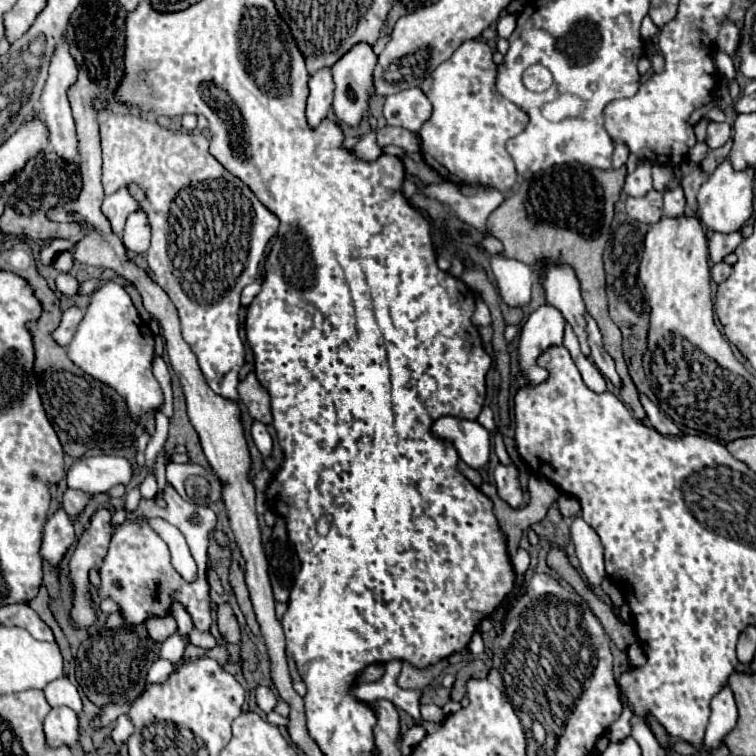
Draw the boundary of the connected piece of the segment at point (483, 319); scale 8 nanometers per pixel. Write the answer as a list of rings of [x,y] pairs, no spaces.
[[[481,300],[477,302],[477,308],[475,308],[475,312],[473,312],[471,322],[473,322],[475,326],[489,326],[489,324],[491,324],[491,314],[489,314],[489,308],[487,308]]]

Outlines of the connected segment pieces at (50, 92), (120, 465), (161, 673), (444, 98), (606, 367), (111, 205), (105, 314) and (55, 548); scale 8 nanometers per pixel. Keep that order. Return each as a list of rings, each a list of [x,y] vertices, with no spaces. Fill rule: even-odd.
[[[63,40],[61,44],[55,46],[55,52],[53,52],[53,58],[51,58],[51,64],[49,64],[49,78],[47,78],[45,88],[43,88],[43,94],[41,94],[41,110],[45,114],[45,124],[47,124],[47,130],[49,130],[49,144],[67,162],[77,160],[75,122],[73,122],[73,116],[71,116],[69,98],[67,98],[67,90],[75,82],[77,82],[77,64],[75,64],[75,58],[71,56],[69,44]]]
[[[91,456],[77,460],[67,472],[67,484],[87,494],[109,492],[117,484],[129,484],[133,464],[121,456]]]
[[[159,658],[159,660],[151,666],[151,670],[149,670],[149,674],[147,674],[147,684],[165,682],[165,678],[167,678],[171,672],[173,672],[173,662],[169,662],[169,660],[165,660],[165,658]]]
[[[467,40],[423,80],[421,90],[433,104],[433,114],[419,130],[421,154],[443,180],[493,186],[495,190],[509,192],[517,180],[517,172],[505,144],[527,128],[529,118],[495,92],[497,66],[491,56],[493,52],[487,42]]]
[[[585,312],[585,322],[587,322],[585,332],[587,332],[587,340],[589,340],[593,364],[599,368],[599,372],[601,372],[607,380],[611,380],[617,388],[621,388],[621,386],[623,386],[623,380],[621,380],[621,376],[619,376],[617,368],[615,368],[615,360],[613,360],[613,358],[607,354],[607,350],[603,348],[601,332],[599,332],[599,328],[597,328],[597,322],[591,318],[589,312]]]
[[[127,186],[119,188],[111,196],[105,196],[103,206],[101,206],[103,214],[109,218],[109,222],[113,226],[113,232],[119,234],[119,236],[123,234],[123,226],[125,226],[127,216],[131,212],[135,212],[137,208],[139,208],[139,202],[131,196],[131,192],[129,192]]]
[[[107,282],[93,294],[85,318],[67,346],[67,354],[83,372],[113,386],[127,400],[133,416],[147,420],[149,434],[155,432],[153,414],[163,404],[163,392],[151,372],[153,336],[119,284]]]
[[[57,508],[53,516],[45,522],[43,528],[43,544],[41,544],[41,556],[51,562],[53,566],[59,564],[59,560],[65,556],[67,548],[75,542],[75,532],[69,516],[63,508]]]

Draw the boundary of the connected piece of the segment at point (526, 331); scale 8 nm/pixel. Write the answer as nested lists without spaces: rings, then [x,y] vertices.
[[[551,304],[539,306],[523,324],[519,336],[519,364],[531,382],[537,384],[547,378],[545,370],[541,370],[535,360],[541,350],[563,344],[563,328],[565,318]]]

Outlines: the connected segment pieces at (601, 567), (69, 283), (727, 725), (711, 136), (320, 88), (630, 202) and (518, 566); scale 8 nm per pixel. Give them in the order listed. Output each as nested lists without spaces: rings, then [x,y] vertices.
[[[577,516],[571,524],[571,536],[575,542],[575,550],[581,562],[581,568],[587,576],[587,582],[597,588],[605,580],[605,564],[603,564],[603,546],[597,538],[597,532],[583,522],[581,516]]]
[[[59,274],[57,276],[57,290],[61,290],[65,296],[77,296],[79,282],[71,274]]]
[[[725,684],[721,692],[711,700],[711,718],[703,740],[703,744],[707,746],[705,750],[709,752],[711,746],[719,744],[723,736],[735,728],[735,724],[737,724],[737,706],[731,688]]]
[[[711,122],[707,130],[707,146],[709,148],[721,148],[731,138],[731,126],[727,122]]]
[[[331,68],[317,70],[309,80],[309,98],[307,98],[307,120],[311,126],[317,126],[329,112],[333,102],[333,78]]]
[[[653,188],[645,196],[641,196],[641,198],[629,196],[625,200],[625,210],[627,210],[627,214],[633,220],[645,222],[645,224],[653,224],[663,214],[663,194]]]
[[[523,548],[517,550],[517,554],[513,558],[513,568],[515,568],[517,574],[525,574],[527,572],[527,568],[529,568],[529,554]]]

